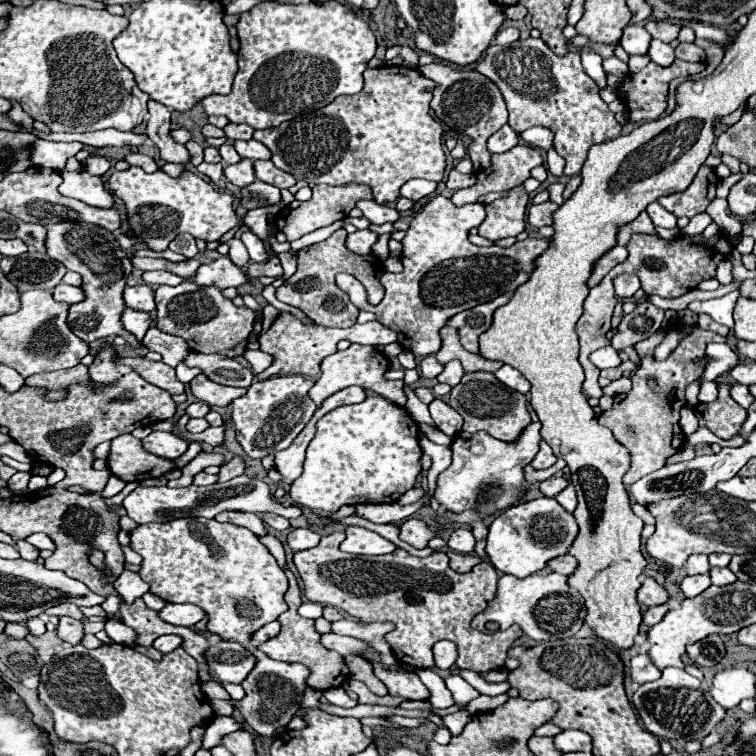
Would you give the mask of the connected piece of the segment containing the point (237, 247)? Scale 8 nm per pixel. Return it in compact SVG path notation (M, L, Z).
M234 237L234 239L230 239L230 241L224 241L230 249L228 249L228 257L230 257L230 261L234 263L234 265L238 265L238 267L244 267L250 259L248 259L248 251L246 251L246 247L242 245L242 241L238 239L238 237Z

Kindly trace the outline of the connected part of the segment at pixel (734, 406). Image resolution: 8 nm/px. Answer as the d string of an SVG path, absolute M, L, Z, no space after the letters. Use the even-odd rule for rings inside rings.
M718 383L718 399L712 403L698 403L698 425L710 429L720 439L732 439L740 433L746 411L730 397L730 383Z

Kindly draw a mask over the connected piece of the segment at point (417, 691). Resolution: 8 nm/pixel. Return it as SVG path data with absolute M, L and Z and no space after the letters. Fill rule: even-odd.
M372 663L372 667L374 675L388 687L390 695L398 695L404 699L420 699L420 701L430 699L430 691L412 669L386 667L384 663Z

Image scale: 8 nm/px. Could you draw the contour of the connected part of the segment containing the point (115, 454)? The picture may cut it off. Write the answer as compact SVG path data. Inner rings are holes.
M120 435L112 441L108 467L116 477L128 483L163 476L174 469L174 463L170 459L162 459L148 451L142 451L140 439L132 435Z

